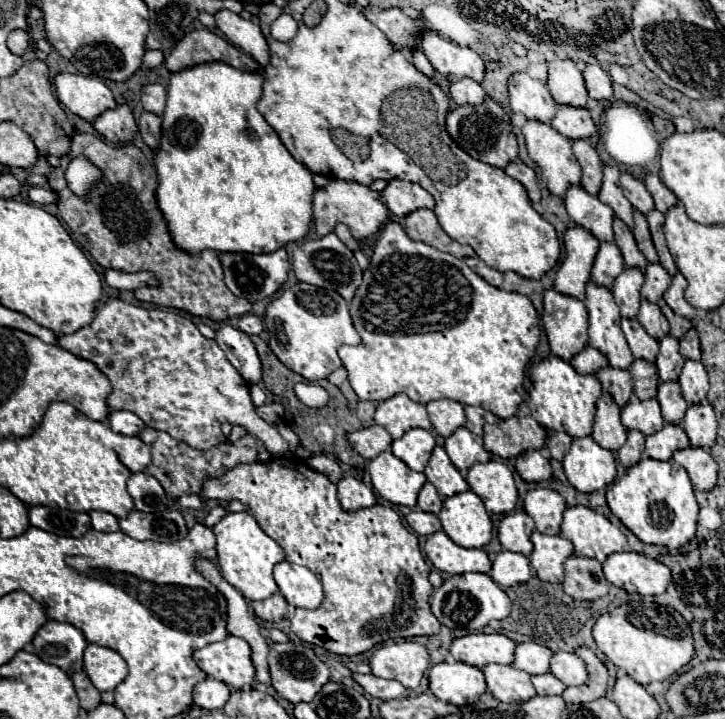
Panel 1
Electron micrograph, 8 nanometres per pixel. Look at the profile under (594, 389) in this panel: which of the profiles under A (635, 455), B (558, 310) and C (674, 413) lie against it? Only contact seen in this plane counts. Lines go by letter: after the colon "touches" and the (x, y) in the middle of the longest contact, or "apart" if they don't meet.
A: apart
B: touches (560, 358)
C: apart

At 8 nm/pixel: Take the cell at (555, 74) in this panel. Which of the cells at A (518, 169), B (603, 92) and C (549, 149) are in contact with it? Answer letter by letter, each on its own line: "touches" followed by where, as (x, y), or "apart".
A: apart
B: touches (585, 85)
C: apart

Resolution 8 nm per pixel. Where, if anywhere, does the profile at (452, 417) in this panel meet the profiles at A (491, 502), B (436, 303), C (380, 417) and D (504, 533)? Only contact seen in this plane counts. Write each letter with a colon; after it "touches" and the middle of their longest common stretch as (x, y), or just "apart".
A: apart
B: touches (446, 398)
C: touches (428, 417)
D: apart

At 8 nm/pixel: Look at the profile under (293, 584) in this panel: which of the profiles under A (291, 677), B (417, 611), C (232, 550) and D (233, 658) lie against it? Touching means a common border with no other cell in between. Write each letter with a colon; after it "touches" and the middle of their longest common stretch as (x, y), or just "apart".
A: apart
B: touches (319, 580)
C: touches (273, 575)
D: apart

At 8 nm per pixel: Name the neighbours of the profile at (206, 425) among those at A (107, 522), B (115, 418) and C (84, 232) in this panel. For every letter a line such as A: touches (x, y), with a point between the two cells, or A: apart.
A: apart
B: touches (131, 412)
C: touches (157, 306)

